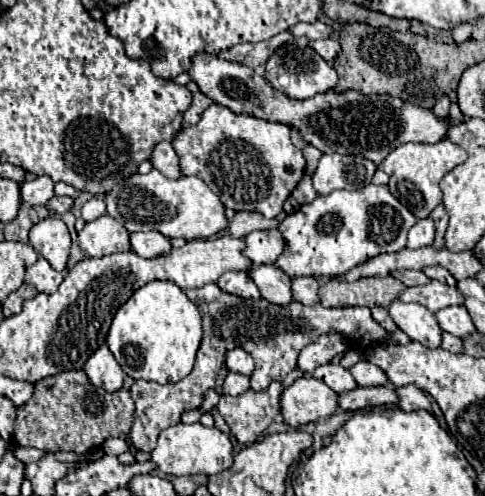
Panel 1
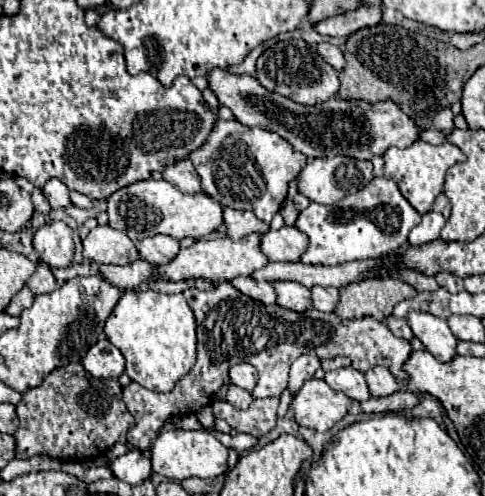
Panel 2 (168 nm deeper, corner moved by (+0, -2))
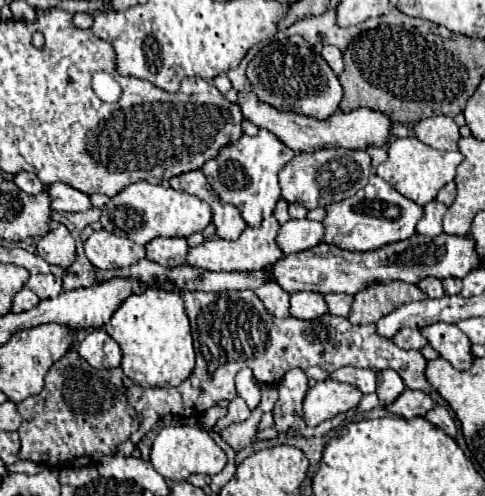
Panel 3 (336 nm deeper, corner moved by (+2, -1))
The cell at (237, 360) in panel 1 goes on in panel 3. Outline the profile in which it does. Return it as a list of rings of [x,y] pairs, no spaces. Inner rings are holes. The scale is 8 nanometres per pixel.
[[[244,367],[236,375],[236,389],[238,389],[238,395],[246,401],[246,405],[250,409],[256,409],[256,405],[260,403],[260,385],[248,367]]]

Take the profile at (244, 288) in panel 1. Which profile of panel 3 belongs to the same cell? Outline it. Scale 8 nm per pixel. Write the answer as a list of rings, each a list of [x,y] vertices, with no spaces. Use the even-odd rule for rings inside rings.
[[[268,281],[256,289],[256,295],[262,299],[264,307],[274,315],[274,317],[290,317],[290,295],[280,289],[280,285]]]

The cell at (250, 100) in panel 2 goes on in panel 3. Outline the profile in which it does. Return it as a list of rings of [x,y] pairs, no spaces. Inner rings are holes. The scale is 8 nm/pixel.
[[[240,93],[238,105],[242,115],[252,121],[254,125],[272,131],[282,143],[286,143],[292,151],[316,151],[326,147],[344,147],[344,149],[366,149],[372,145],[386,145],[390,139],[390,119],[384,113],[370,111],[370,109],[354,109],[350,113],[338,111],[326,121],[318,121],[312,117],[304,117],[290,111],[278,111],[262,101],[254,93]]]

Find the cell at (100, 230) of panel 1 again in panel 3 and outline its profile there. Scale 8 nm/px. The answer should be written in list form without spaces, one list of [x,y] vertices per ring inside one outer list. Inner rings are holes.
[[[104,229],[94,231],[84,243],[86,257],[98,269],[120,269],[136,265],[146,257],[146,249],[142,245],[134,245],[126,237],[118,237]],[[138,249],[138,251],[136,251]]]

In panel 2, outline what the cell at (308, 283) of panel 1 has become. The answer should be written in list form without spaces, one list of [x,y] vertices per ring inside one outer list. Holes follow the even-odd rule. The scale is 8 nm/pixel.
[[[314,286],[310,288],[312,292],[312,306],[320,312],[332,312],[338,300],[338,290],[336,288],[322,288],[322,286]]]

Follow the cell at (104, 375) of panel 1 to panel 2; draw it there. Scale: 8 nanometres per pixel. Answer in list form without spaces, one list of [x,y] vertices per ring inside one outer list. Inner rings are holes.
[[[100,338],[82,358],[82,366],[94,378],[120,378],[124,374],[124,356],[116,346],[108,342],[108,338]]]

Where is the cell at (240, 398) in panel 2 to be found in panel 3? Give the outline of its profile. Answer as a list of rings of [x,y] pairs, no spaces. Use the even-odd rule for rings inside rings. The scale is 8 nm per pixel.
[[[236,397],[230,401],[230,407],[228,407],[228,413],[224,415],[224,419],[220,419],[218,423],[220,425],[230,425],[230,423],[242,423],[250,417],[250,409],[248,405],[244,403],[244,399]]]

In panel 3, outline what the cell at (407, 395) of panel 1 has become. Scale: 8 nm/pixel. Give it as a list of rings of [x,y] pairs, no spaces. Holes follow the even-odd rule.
[[[436,405],[428,415],[426,415],[426,419],[430,421],[430,423],[434,423],[436,427],[440,427],[444,433],[448,433],[450,437],[456,437],[456,423],[454,423],[454,419],[450,417],[450,413],[444,409],[444,407],[440,407],[440,405]]]

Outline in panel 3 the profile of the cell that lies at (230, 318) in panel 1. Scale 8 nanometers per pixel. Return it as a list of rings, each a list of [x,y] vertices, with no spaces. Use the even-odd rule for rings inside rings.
[[[252,289],[224,293],[184,291],[182,299],[192,325],[196,367],[178,387],[146,389],[142,385],[134,385],[126,391],[130,405],[142,413],[140,429],[130,437],[132,443],[140,443],[156,421],[168,413],[180,417],[202,417],[204,411],[214,407],[220,399],[232,401],[236,397],[234,377],[244,363],[254,371],[256,381],[264,385],[280,383],[284,373],[292,367],[306,371],[316,365],[330,375],[340,367],[352,365],[370,367],[374,371],[394,369],[404,379],[408,389],[432,393],[432,385],[424,373],[426,359],[422,353],[396,347],[392,339],[380,337],[374,325],[352,325],[348,319],[336,315],[324,315],[314,321],[302,321],[296,317],[278,319],[266,311]]]

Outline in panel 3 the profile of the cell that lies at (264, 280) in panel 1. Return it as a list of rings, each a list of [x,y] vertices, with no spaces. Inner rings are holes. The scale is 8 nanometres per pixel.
[[[292,293],[290,295],[290,313],[296,319],[304,319],[304,321],[312,321],[316,317],[322,317],[324,313],[328,313],[328,305],[324,301],[324,295],[320,293]]]

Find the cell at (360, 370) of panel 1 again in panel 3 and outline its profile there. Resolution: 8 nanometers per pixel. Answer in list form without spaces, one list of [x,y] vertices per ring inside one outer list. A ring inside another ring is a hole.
[[[386,369],[386,371],[378,373],[378,389],[376,389],[376,393],[378,393],[378,397],[380,397],[380,401],[384,405],[396,401],[396,397],[400,397],[400,393],[404,389],[406,389],[406,385],[404,385],[402,377],[396,371]]]

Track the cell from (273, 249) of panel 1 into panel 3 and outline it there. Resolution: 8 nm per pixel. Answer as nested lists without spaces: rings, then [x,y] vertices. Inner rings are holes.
[[[290,219],[288,223],[282,225],[282,231],[278,233],[276,241],[284,251],[284,255],[290,255],[318,245],[322,237],[324,237],[324,225],[320,221]]]

